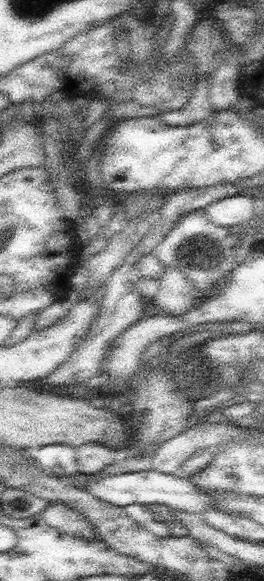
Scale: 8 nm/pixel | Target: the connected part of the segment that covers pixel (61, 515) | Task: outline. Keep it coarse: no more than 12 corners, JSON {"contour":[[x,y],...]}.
{"contour":[[61,503],[39,515],[65,534],[98,539],[87,518]]}

